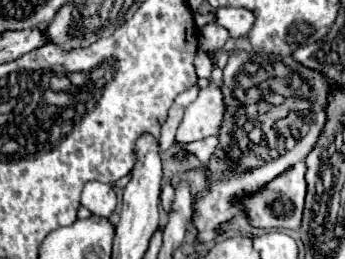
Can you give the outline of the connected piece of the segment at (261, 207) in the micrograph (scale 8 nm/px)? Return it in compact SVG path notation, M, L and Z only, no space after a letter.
M296 163L276 179L268 181L260 191L242 197L238 203L242 205L242 213L248 217L250 225L256 229L300 229L304 197L306 197L306 167L304 163Z

